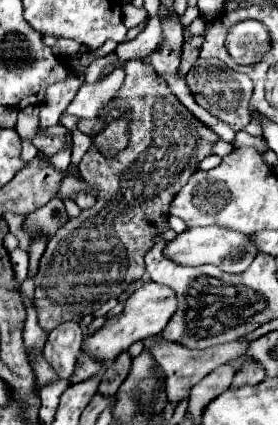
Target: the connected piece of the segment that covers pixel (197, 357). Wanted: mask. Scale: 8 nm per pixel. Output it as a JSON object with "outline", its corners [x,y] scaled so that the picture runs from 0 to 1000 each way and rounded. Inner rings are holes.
{"outline":[[[550,791],[550,795],[529,795],[514,800],[514,814],[522,824],[536,824],[536,833],[572,852],[572,861],[586,866],[586,875],[601,880],[601,894],[594,894],[594,908],[601,908],[601,936],[608,946],[637,960],[680,927],[680,918],[723,894],[737,889],[759,871],[773,871],[781,861],[853,842],[867,833],[867,824],[888,824],[896,805],[831,805],[831,809],[795,809],[795,814],[759,814],[759,819],[737,819],[737,824],[680,824],[651,809],[622,809],[622,805],[601,805],[572,791]]]}

